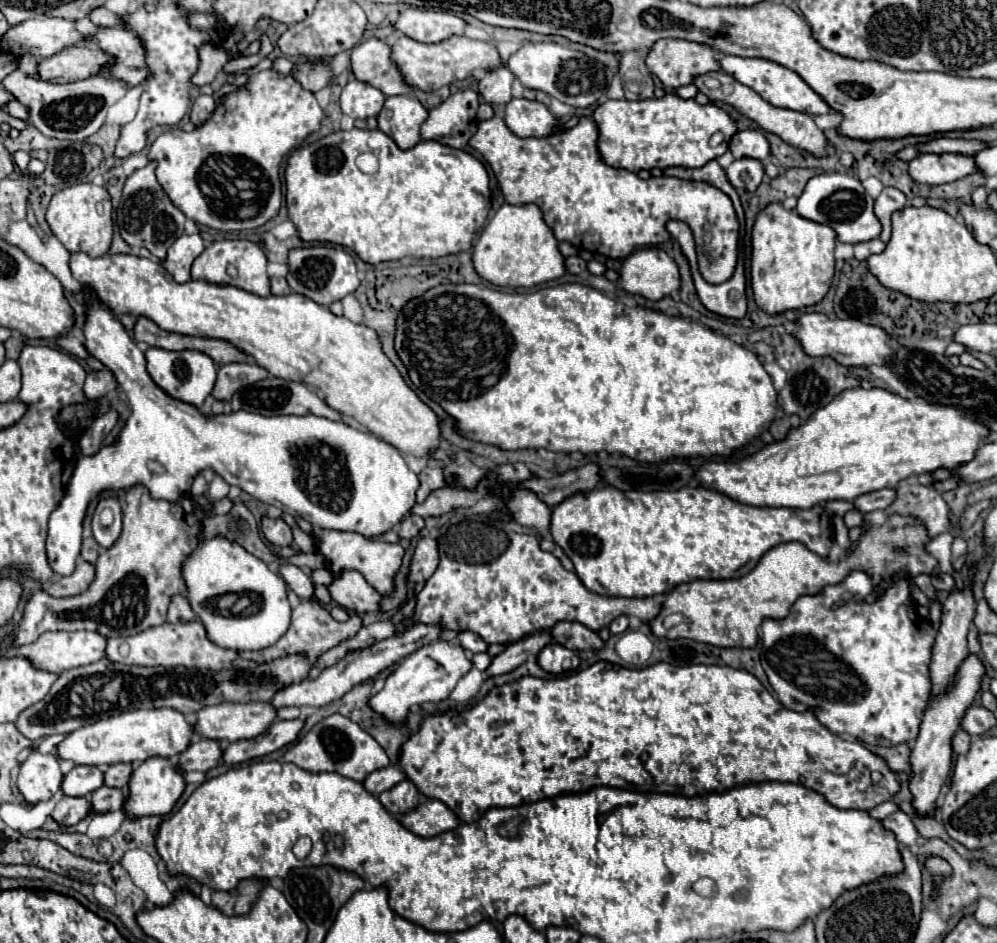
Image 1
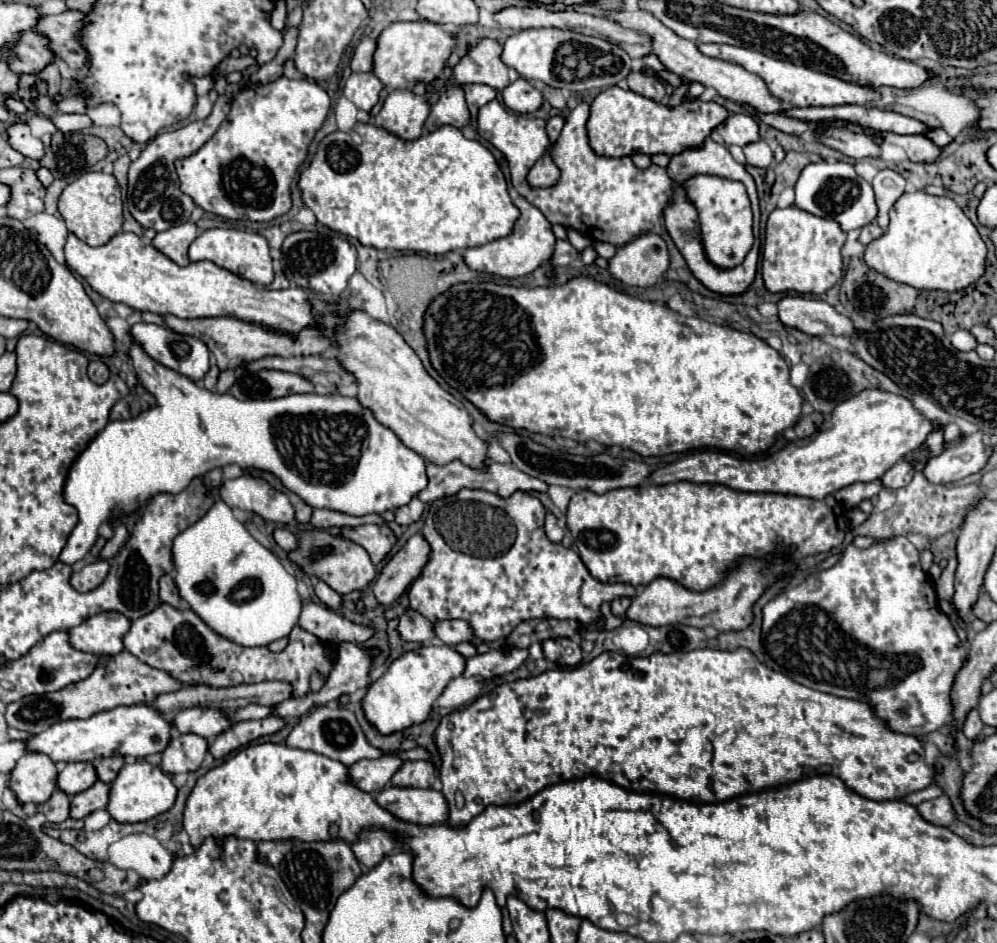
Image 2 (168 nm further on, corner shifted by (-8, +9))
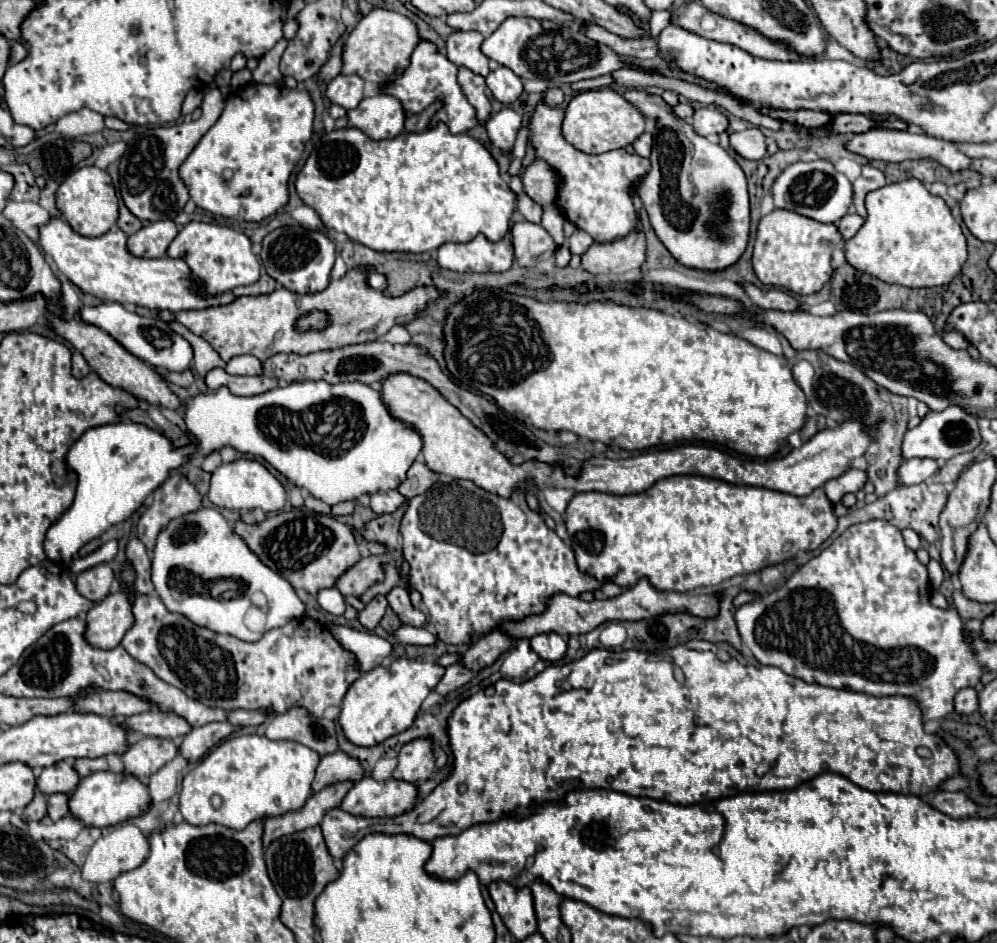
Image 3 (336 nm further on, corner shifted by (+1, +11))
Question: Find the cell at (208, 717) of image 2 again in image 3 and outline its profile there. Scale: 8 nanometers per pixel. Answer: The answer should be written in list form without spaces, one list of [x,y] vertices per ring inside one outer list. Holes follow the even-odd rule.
[[[149,710],[143,712],[141,716],[131,716],[123,724],[129,732],[139,732],[145,736],[157,736],[169,740],[183,738],[191,732],[191,724],[183,716],[161,710]]]

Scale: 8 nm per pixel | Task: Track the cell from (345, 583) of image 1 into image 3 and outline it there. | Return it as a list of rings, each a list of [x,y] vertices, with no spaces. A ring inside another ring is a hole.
[[[305,506],[273,514],[255,526],[235,522],[233,528],[263,564],[279,572],[291,582],[293,588],[301,588],[309,594],[317,594],[321,588],[333,588],[337,580],[361,560],[355,536],[349,526],[337,522],[333,516],[315,514]]]

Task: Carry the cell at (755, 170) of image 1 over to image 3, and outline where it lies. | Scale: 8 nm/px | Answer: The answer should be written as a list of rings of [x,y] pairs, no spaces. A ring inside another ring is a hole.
[[[747,128],[743,132],[731,134],[729,138],[731,138],[731,148],[747,160],[761,160],[767,154],[765,136],[759,128]]]

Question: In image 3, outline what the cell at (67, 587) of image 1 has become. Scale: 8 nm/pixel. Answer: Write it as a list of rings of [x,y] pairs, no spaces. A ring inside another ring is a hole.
[[[97,564],[97,566],[77,574],[75,576],[75,586],[77,586],[79,594],[83,594],[85,598],[89,598],[93,602],[99,602],[111,592],[113,580],[115,580],[113,570],[107,564]]]

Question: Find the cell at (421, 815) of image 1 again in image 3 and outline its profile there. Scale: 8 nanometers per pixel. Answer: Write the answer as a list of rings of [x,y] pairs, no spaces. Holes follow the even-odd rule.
[[[371,776],[359,780],[345,796],[341,808],[355,816],[395,818],[411,812],[419,800],[415,784],[405,780],[377,782]]]

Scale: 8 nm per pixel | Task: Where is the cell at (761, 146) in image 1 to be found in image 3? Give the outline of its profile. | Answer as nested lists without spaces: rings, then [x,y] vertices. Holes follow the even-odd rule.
[[[699,108],[695,110],[691,124],[701,136],[719,136],[729,130],[729,120],[719,108]]]

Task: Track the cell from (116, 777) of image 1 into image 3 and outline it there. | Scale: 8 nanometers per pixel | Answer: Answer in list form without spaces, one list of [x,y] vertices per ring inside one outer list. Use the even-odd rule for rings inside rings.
[[[79,758],[75,760],[75,770],[79,772],[81,778],[85,778],[93,772],[109,770],[109,764],[107,764],[107,758]]]

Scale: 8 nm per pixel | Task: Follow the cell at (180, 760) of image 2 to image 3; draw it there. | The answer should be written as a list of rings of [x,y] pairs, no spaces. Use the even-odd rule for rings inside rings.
[[[149,736],[131,744],[121,760],[125,764],[125,772],[145,780],[175,756],[179,756],[179,746],[173,740]]]

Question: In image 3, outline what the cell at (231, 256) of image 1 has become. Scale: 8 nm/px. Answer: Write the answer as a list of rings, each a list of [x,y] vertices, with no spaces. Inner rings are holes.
[[[189,222],[187,226],[181,228],[177,238],[169,246],[167,256],[183,258],[189,264],[193,276],[203,282],[201,292],[209,292],[209,294],[231,292],[237,286],[253,284],[259,280],[261,264],[259,264],[259,258],[251,250],[251,240],[243,232],[237,232],[227,226]]]

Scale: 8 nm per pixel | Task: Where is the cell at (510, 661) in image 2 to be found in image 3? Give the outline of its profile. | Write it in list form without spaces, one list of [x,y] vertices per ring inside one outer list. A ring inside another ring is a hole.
[[[451,664],[447,670],[445,670],[445,678],[441,678],[441,682],[435,686],[435,690],[443,696],[447,696],[451,690],[457,690],[459,686],[471,682],[475,676],[473,670],[465,668],[463,664]]]

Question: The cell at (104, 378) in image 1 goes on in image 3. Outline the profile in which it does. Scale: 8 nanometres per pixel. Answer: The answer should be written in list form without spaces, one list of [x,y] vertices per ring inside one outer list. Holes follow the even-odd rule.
[[[75,352],[75,354],[73,354],[73,376],[85,378],[89,372],[91,372],[91,368],[89,368],[89,364],[85,362],[85,358],[83,358],[79,352]]]

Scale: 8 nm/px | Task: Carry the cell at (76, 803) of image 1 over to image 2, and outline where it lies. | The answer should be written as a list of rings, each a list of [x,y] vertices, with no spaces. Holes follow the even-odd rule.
[[[54,790],[42,812],[48,822],[64,822],[70,816],[70,798],[62,790]]]

